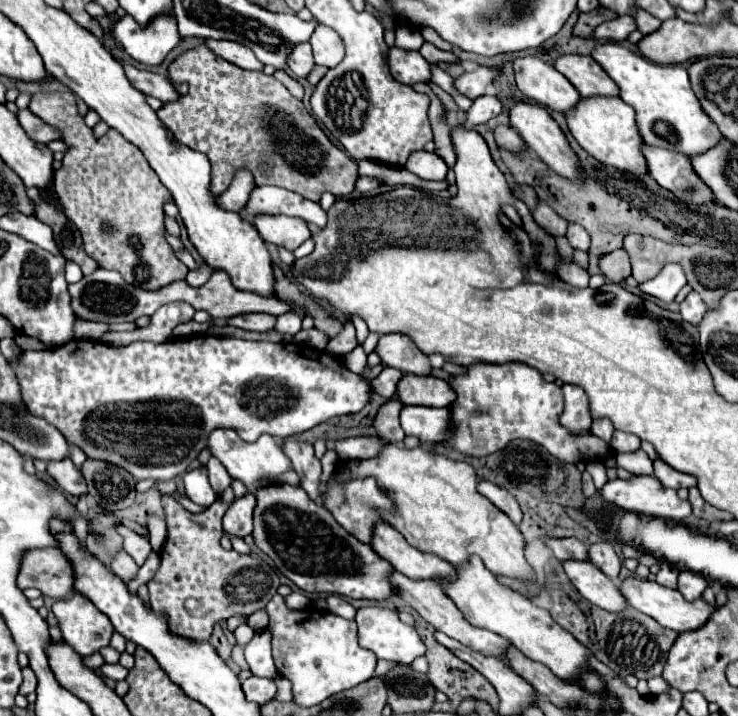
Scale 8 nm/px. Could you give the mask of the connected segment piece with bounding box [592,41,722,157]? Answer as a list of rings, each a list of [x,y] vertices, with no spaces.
[[[612,41],[594,49],[592,57],[616,81],[622,101],[634,107],[638,129],[642,131],[642,139],[646,145],[694,157],[722,141],[718,125],[706,115],[706,111],[702,111],[702,105],[698,103],[698,97],[690,87],[688,71],[682,65],[652,63],[646,57]]]

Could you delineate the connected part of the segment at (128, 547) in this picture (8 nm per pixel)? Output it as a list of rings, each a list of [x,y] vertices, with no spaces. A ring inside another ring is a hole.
[[[122,523],[116,525],[114,529],[124,537],[124,551],[126,551],[128,555],[132,555],[138,565],[142,565],[142,563],[148,559],[148,553],[150,553],[150,549],[148,549],[150,543],[148,543],[148,539],[136,535],[132,529],[128,529],[128,527],[122,525]]]

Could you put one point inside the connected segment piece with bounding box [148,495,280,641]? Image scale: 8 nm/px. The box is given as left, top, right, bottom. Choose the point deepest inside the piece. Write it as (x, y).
(198, 583)

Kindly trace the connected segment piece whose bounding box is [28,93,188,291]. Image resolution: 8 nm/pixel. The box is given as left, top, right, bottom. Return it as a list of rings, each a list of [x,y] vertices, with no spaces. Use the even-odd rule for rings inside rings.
[[[38,93],[30,107],[44,123],[56,127],[66,143],[62,167],[54,173],[52,191],[64,215],[78,227],[84,251],[102,267],[118,271],[126,283],[156,291],[186,277],[188,267],[174,257],[164,237],[164,205],[174,203],[170,191],[158,181],[144,153],[116,129],[96,139],[76,109],[72,93]],[[108,225],[110,231],[102,227]]]

